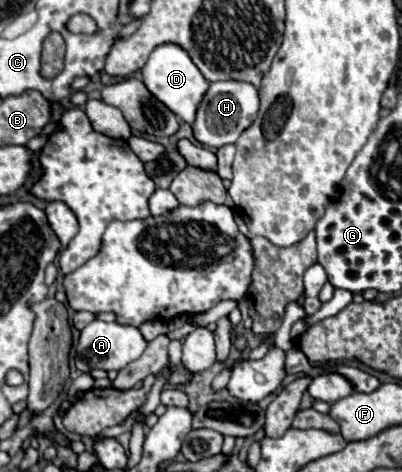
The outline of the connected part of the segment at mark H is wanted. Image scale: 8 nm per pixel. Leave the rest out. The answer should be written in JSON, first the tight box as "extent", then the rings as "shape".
{"extent":[193,80,259,148],"shape":[[[239,80],[211,82],[195,114],[193,136],[197,142],[205,146],[219,148],[225,144],[233,144],[241,136],[241,132],[253,124],[257,110],[259,110],[259,98],[257,98],[257,88],[253,84]]]}

